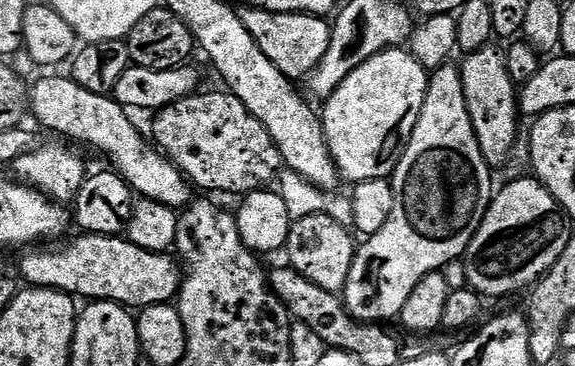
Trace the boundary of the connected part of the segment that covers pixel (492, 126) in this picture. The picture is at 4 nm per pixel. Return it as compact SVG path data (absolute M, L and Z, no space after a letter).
M493 46L468 53L460 63L462 90L465 92L466 106L470 120L474 124L474 134L482 157L488 167L500 169L506 163L511 148L518 137L519 119L517 88L508 73L506 55L497 52Z

